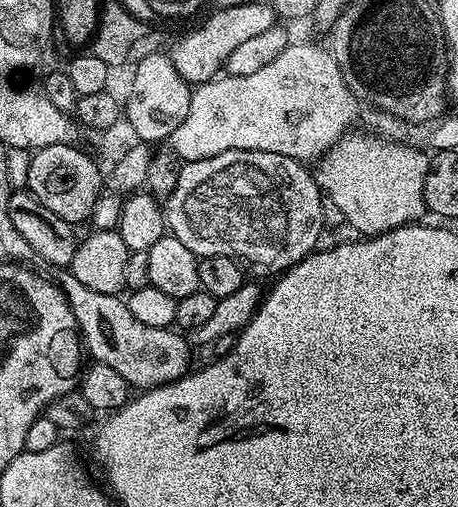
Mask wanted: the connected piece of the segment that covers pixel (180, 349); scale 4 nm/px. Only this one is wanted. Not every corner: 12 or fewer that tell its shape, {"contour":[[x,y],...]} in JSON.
{"contour":[[54,284],[76,315],[85,352],[130,387],[191,372],[192,346],[144,327],[121,296],[84,287]]}

